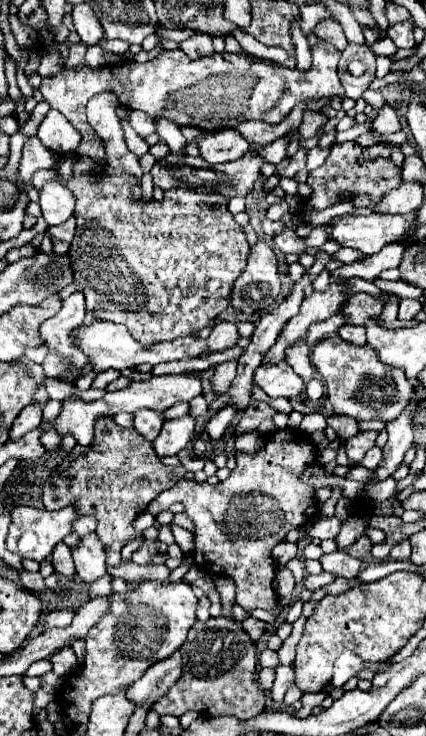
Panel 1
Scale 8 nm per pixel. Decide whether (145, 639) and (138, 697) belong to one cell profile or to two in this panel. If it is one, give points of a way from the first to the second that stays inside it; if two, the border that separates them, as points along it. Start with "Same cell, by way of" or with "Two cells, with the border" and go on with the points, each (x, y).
Two cells, with the border (129, 685), (137, 683), (152, 664), (165, 660), (174, 652), (179, 651)

